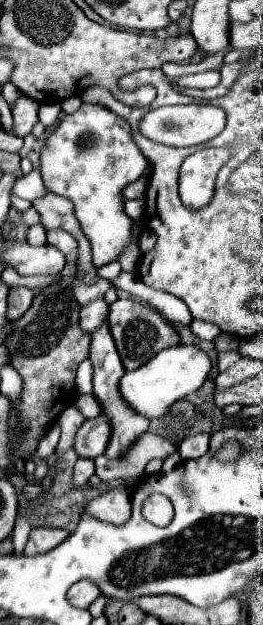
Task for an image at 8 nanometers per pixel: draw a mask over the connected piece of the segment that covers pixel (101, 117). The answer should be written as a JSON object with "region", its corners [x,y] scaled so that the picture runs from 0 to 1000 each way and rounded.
{"region":[[[312,165],[289,181],[243,184],[183,213],[152,242],[167,299],[281,325],[289,350],[350,392],[357,427],[433,418],[449,402],[464,402],[494,386],[510,357],[540,360],[540,354],[502,354],[471,341],[456,309],[487,293],[532,286],[555,270],[563,258],[532,235],[510,232],[494,197],[456,184],[433,184],[433,178],[373,171],[373,165]]]}

